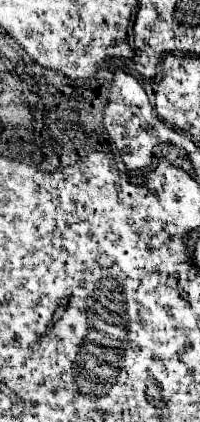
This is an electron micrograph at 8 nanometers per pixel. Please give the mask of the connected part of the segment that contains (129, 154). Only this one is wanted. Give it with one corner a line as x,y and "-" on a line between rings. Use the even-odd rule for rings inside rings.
118,69
114,73
114,81
112,81
110,91
112,93
108,97
108,107
104,109
104,127
106,127
112,143
120,151
122,161
128,171
148,169
154,161
154,149
158,143
156,139
162,139
162,143
164,143
164,141
168,141
168,137
178,137
178,135
162,133
162,129
168,129
168,127
156,117
156,113
148,101
148,95
136,77

